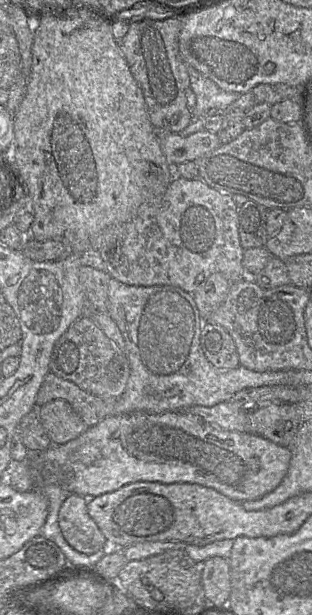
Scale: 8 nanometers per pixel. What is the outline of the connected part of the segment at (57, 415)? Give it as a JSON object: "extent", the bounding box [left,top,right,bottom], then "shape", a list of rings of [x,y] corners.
{"extent":[37,399,89,445],"shape":[[[63,399],[52,400],[37,408],[38,417],[53,445],[63,445],[78,438],[89,426]]]}

